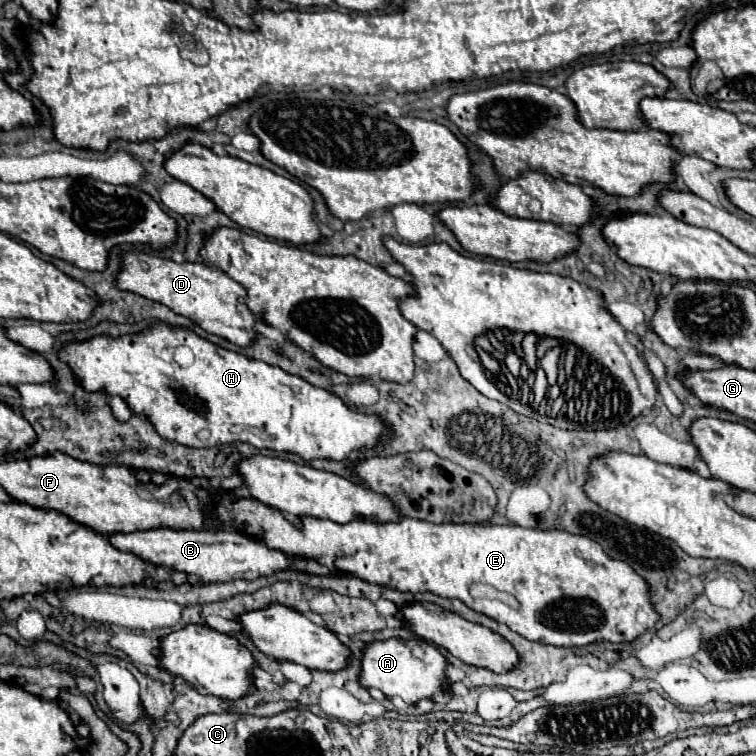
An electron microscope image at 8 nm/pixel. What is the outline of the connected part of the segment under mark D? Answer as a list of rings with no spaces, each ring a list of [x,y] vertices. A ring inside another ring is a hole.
[[[123,252],[121,270],[117,274],[117,288],[123,292],[139,294],[147,300],[161,302],[175,314],[193,320],[209,334],[227,338],[237,346],[249,346],[251,338],[255,338],[253,324],[259,318],[251,314],[245,304],[241,304],[241,298],[245,298],[243,286],[239,286],[219,268],[207,266],[203,262],[177,264],[169,258],[159,258],[147,252]]]

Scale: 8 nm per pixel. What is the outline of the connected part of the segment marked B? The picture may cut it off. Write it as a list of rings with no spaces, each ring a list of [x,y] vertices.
[[[153,528],[139,530],[129,534],[111,534],[111,546],[123,552],[131,552],[139,556],[147,564],[163,566],[169,570],[185,572],[189,580],[207,584],[207,582],[229,582],[229,580],[253,580],[259,576],[269,576],[277,570],[287,570],[289,562],[297,558],[289,558],[279,550],[271,550],[265,542],[251,538],[233,530],[171,530],[171,528]]]

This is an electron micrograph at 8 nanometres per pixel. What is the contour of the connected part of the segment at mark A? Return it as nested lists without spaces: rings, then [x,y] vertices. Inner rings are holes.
[[[371,640],[363,648],[359,684],[365,688],[377,688],[387,698],[401,698],[407,704],[415,704],[421,698],[431,698],[433,692],[449,692],[445,670],[447,660],[435,646],[431,646],[425,640]]]

